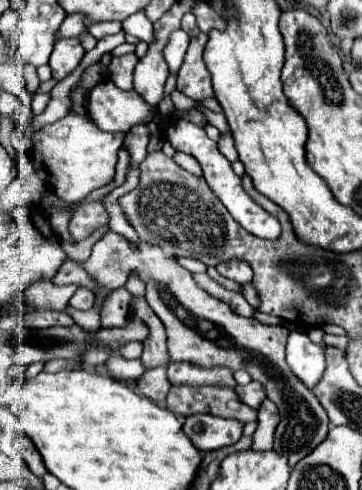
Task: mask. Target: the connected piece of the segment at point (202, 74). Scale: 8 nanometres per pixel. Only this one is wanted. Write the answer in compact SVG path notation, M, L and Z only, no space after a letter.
M197 34L191 38L183 66L177 74L177 90L189 96L191 100L203 100L213 96L211 74L203 62L203 48L207 42L207 34Z

